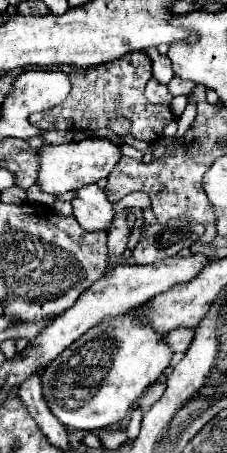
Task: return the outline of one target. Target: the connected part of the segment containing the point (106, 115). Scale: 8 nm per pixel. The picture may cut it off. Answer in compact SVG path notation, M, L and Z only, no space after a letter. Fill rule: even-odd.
M138 51L134 55L124 55L122 59L116 59L114 63L102 63L98 67L86 67L82 69L82 75L74 73L80 71L78 67L64 67L64 71L72 79L72 91L66 97L61 107L54 107L42 113L30 115L30 123L34 123L40 129L102 129L108 125L110 119L126 117L132 121L132 135L138 141L152 143L154 139L162 137L162 129L174 121L172 111L166 105L152 105L144 97L144 87L148 79L152 77L152 61L144 51ZM82 91L82 99L80 99ZM64 109L64 115L60 113Z

